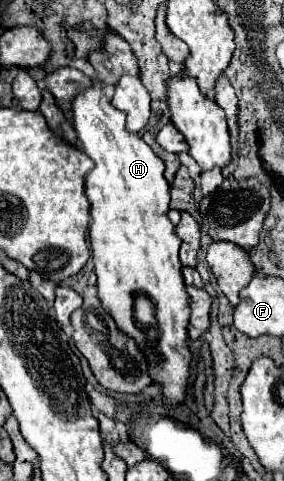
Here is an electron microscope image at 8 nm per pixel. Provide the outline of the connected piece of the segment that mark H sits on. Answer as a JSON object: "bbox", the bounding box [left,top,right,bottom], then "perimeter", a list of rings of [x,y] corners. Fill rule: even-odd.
{"bbox":[71,81,191,407],"perimeter":[[[93,81],[91,87],[79,91],[75,95],[75,99],[71,101],[71,113],[73,113],[73,119],[71,119],[71,125],[77,133],[77,139],[81,143],[81,151],[85,155],[89,155],[93,161],[95,161],[95,169],[87,175],[87,181],[85,181],[85,193],[87,193],[87,199],[91,201],[91,217],[93,217],[93,223],[91,223],[91,229],[89,229],[89,237],[91,237],[91,247],[93,247],[93,263],[95,263],[95,273],[97,273],[97,297],[101,301],[101,305],[113,315],[117,327],[127,333],[129,337],[133,337],[137,341],[139,347],[143,347],[147,359],[149,359],[149,373],[153,377],[155,383],[161,383],[163,385],[163,397],[165,397],[165,405],[167,407],[175,407],[177,403],[181,403],[185,399],[185,387],[187,387],[187,377],[189,377],[189,363],[191,363],[191,351],[187,347],[187,325],[189,325],[189,295],[185,291],[185,283],[183,283],[183,277],[181,277],[181,261],[179,261],[179,245],[181,245],[181,239],[175,235],[175,227],[171,225],[169,217],[167,217],[167,211],[169,211],[169,183],[167,179],[163,177],[163,159],[157,157],[153,153],[153,149],[135,133],[127,131],[127,113],[125,111],[119,111],[117,107],[111,105],[111,101],[107,99],[105,91],[103,91],[103,83],[99,81]],[[137,293],[141,295],[147,295],[151,301],[153,301],[153,307],[155,307],[155,319],[157,319],[157,325],[159,325],[159,331],[157,335],[147,335],[143,329],[137,327],[137,321],[135,321],[135,299],[137,299]]]}

